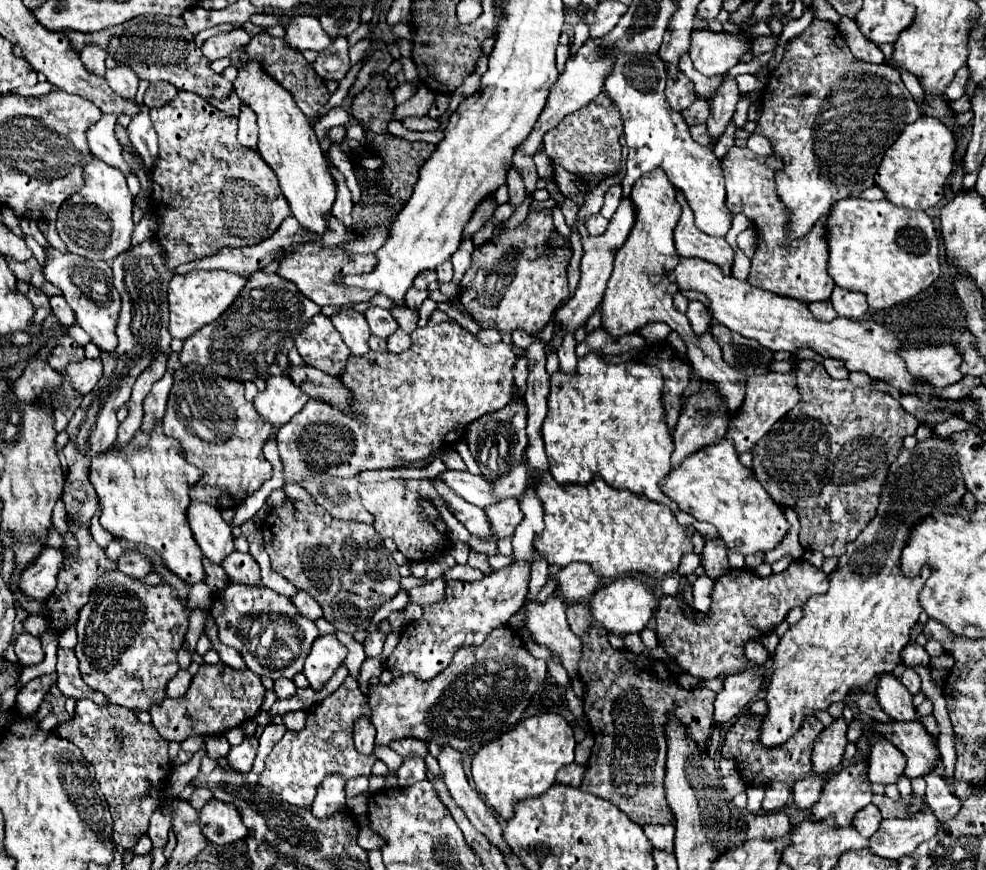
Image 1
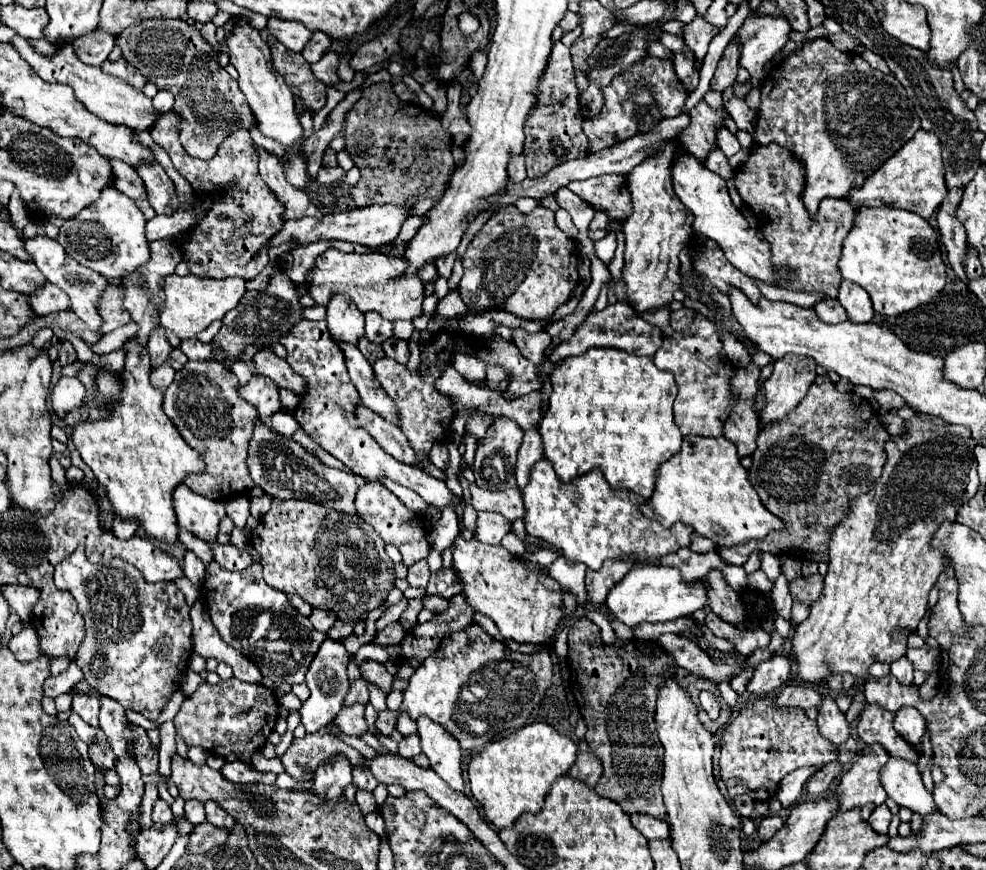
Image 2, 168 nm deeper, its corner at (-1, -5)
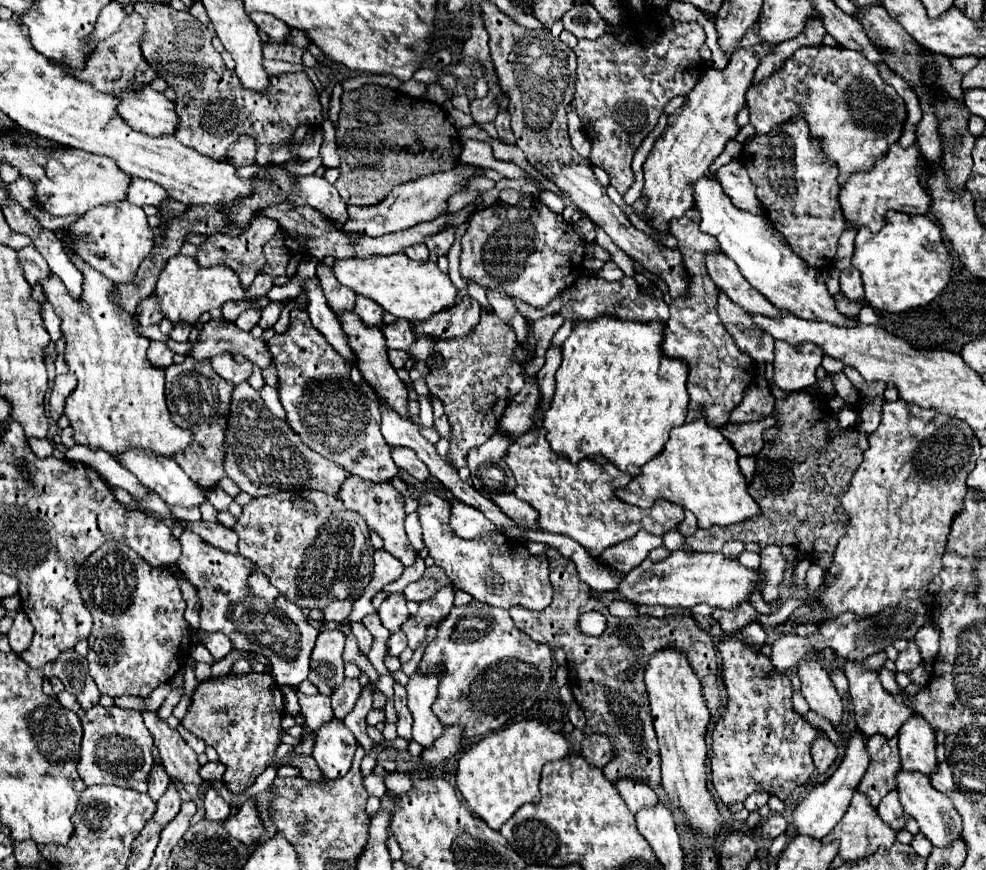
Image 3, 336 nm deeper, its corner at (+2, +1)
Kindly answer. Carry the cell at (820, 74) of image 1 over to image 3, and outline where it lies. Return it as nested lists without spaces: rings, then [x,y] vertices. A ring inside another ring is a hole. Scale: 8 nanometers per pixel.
[[[806,46],[798,48],[794,56],[790,56],[780,70],[772,76],[764,78],[760,84],[750,86],[746,92],[746,100],[750,106],[750,124],[756,134],[766,134],[778,124],[786,124],[796,118],[804,118],[810,128],[810,138],[820,142],[822,152],[836,164],[840,174],[858,174],[868,172],[874,162],[888,152],[888,146],[894,144],[904,130],[906,122],[906,104],[898,96],[898,92],[888,86],[874,64],[860,56],[860,52],[850,52],[846,48],[830,48],[830,46]]]

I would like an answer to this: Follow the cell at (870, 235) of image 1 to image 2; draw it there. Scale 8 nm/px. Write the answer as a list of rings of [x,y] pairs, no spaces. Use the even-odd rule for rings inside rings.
[[[861,208],[843,242],[839,270],[845,280],[865,288],[875,312],[899,316],[931,302],[947,282],[937,232],[919,214],[897,208]]]

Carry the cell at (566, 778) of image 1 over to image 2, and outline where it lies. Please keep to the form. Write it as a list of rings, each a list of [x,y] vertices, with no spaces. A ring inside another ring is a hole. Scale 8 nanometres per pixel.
[[[591,750],[579,752],[575,764],[573,764],[571,770],[569,770],[569,776],[577,778],[577,780],[585,780],[587,786],[595,786],[595,784],[597,784],[597,778],[599,778],[601,774],[603,774],[601,760],[599,760]]]

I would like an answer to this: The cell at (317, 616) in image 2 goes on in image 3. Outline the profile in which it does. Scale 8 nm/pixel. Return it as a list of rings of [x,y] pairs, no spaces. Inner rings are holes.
[[[344,600],[344,602],[330,602],[326,606],[326,610],[322,610],[324,620],[326,622],[344,622],[344,618],[350,614],[352,610],[352,602]]]

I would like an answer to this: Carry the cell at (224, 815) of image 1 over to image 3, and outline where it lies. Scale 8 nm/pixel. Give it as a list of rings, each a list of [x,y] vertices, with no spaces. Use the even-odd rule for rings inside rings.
[[[208,790],[204,796],[204,810],[206,810],[206,818],[208,820],[226,820],[232,810],[230,806],[218,796],[216,790]]]

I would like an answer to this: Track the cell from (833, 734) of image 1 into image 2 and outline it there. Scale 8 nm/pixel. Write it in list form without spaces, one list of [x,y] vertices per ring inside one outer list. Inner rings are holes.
[[[821,694],[821,702],[819,702],[817,710],[819,710],[817,724],[819,724],[821,736],[827,738],[829,742],[833,742],[835,746],[843,744],[849,738],[851,728],[847,724],[845,714],[837,708],[835,700],[829,694]]]

